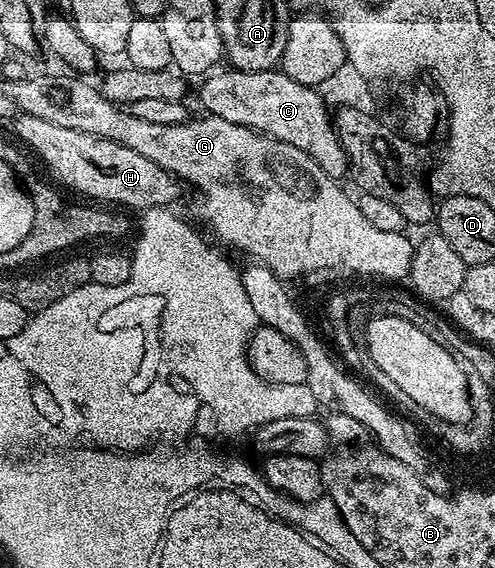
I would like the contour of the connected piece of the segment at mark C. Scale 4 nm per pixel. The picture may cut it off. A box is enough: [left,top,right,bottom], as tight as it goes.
[200,69,349,180]

